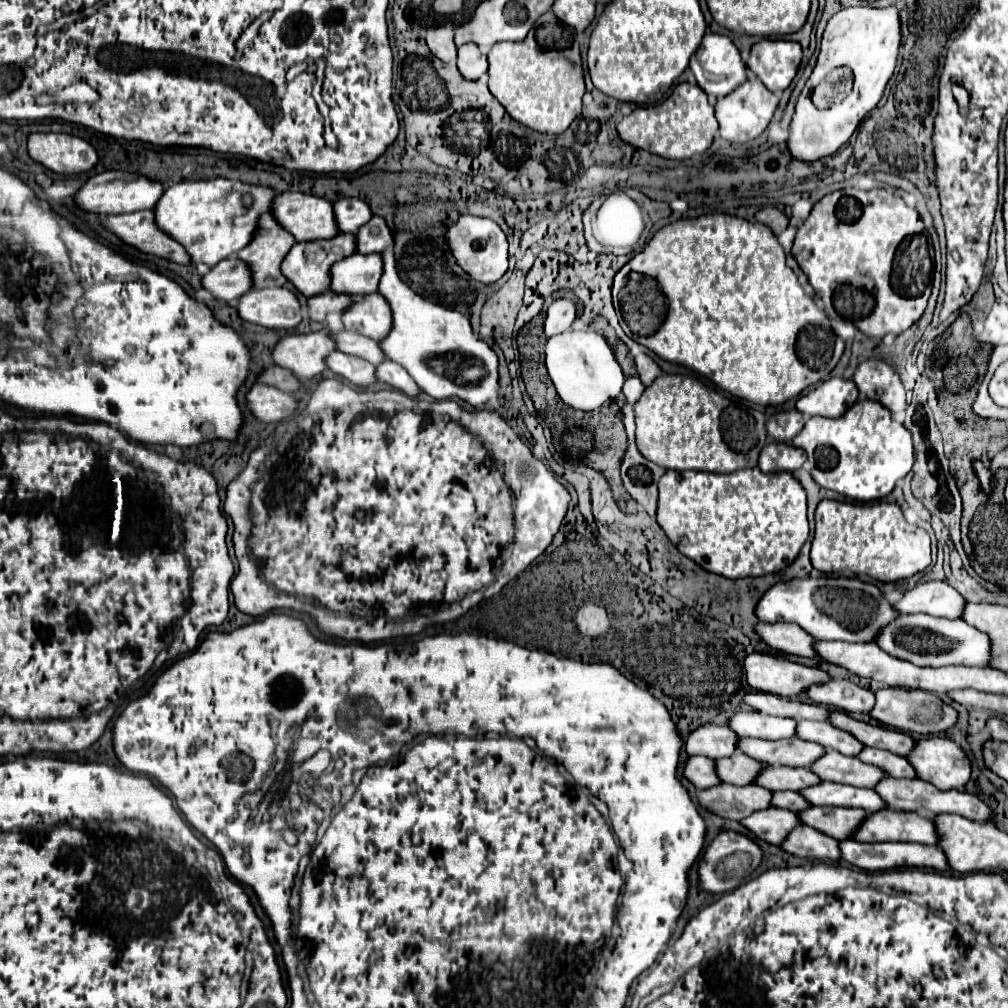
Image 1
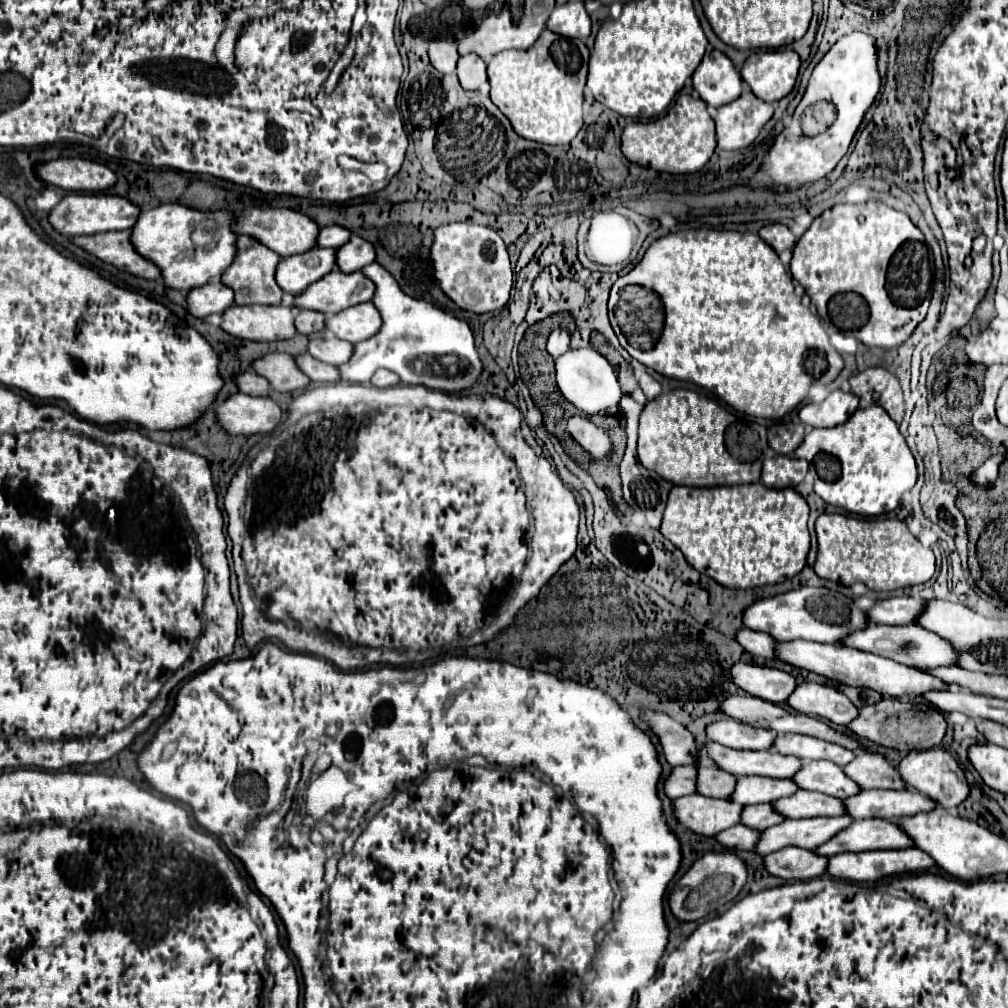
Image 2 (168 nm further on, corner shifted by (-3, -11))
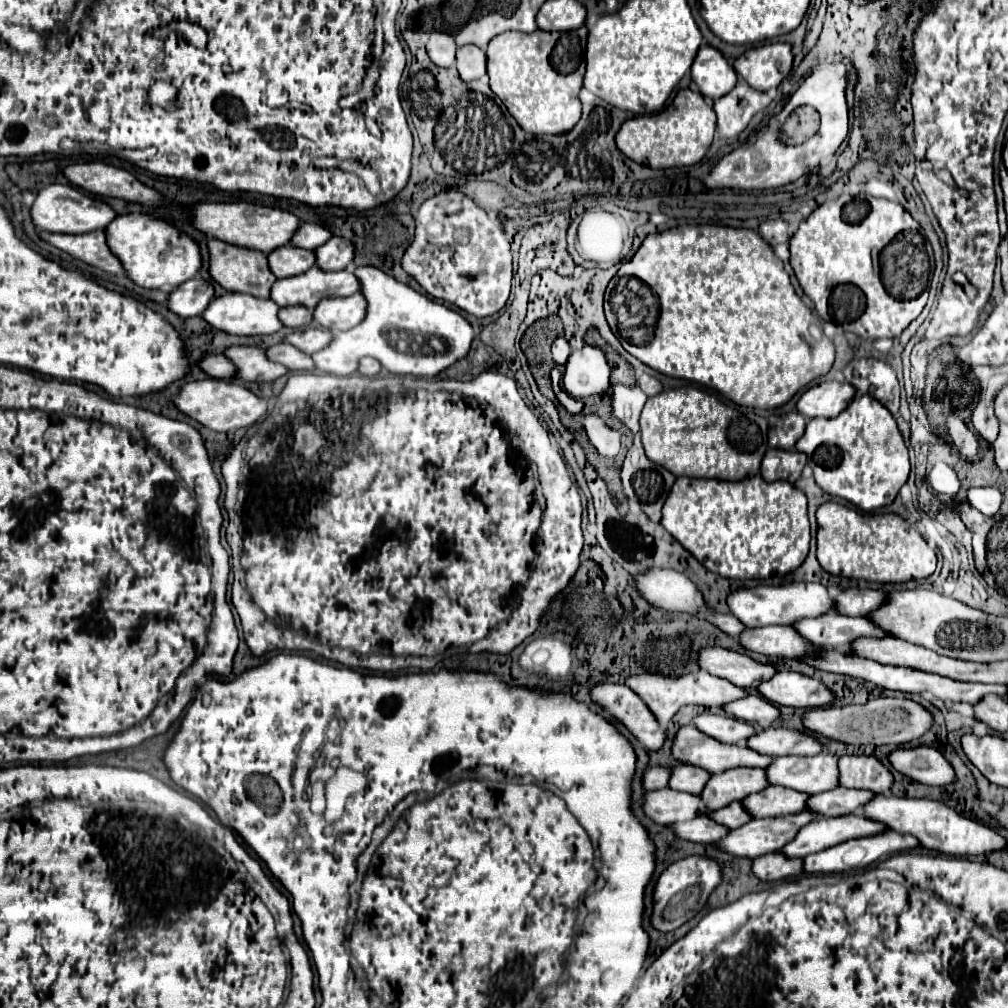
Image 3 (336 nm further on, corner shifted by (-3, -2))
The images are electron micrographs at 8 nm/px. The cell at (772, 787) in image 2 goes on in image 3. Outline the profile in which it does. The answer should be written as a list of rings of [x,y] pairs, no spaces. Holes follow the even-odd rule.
[[[752,767],[728,769],[712,775],[702,791],[702,807],[712,813],[726,807],[732,801],[744,799],[746,795],[766,789],[766,771]]]

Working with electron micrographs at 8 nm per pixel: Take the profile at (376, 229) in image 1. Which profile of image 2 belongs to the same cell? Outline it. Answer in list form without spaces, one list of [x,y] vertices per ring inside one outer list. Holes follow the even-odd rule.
[[[352,236],[336,252],[336,268],[346,274],[358,272],[372,262],[374,262],[374,248],[370,248],[370,242],[362,240],[360,236]]]

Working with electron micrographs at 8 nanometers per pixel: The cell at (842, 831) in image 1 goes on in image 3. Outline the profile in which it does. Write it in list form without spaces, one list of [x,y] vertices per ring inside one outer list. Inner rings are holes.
[[[802,811],[784,817],[752,819],[746,825],[730,831],[730,835],[718,841],[716,847],[738,857],[754,859],[758,855],[782,849],[796,837],[798,829],[802,829],[804,825],[808,825],[818,817],[820,815],[814,815],[814,811]]]

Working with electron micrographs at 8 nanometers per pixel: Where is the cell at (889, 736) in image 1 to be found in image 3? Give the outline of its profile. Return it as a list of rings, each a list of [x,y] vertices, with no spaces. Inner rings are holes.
[[[750,695],[746,699],[738,699],[732,705],[724,707],[726,711],[730,711],[734,717],[740,717],[752,725],[760,725],[760,727],[770,727],[776,721],[780,721],[780,711],[778,707],[770,705],[770,701]]]

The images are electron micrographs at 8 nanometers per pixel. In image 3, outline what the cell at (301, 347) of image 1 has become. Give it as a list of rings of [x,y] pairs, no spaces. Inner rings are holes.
[[[230,347],[226,357],[238,367],[238,377],[244,381],[276,381],[290,369],[266,359],[266,349],[262,347]]]

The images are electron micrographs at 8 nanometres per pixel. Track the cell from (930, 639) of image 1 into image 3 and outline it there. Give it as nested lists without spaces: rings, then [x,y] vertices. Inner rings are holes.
[[[836,611],[816,619],[802,619],[794,623],[794,629],[812,643],[830,649],[832,647],[844,649],[846,645],[850,645],[854,639],[860,637],[876,637],[876,639],[892,637],[868,617],[848,617]]]

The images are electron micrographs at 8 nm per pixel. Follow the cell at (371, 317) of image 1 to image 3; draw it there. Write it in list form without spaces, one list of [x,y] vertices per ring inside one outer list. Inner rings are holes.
[[[362,293],[350,297],[322,299],[312,311],[314,321],[330,331],[346,331],[356,327],[366,317],[366,299]]]

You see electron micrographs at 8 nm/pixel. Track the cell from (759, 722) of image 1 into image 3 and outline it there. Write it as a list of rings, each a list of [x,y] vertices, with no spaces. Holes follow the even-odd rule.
[[[702,713],[694,719],[694,725],[718,739],[720,743],[746,743],[746,739],[750,739],[750,735],[756,735],[756,729],[736,717],[724,717],[724,715],[712,715],[712,713]]]

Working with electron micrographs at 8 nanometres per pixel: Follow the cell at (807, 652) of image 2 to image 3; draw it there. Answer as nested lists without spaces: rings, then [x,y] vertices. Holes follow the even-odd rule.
[[[760,627],[746,629],[738,641],[756,653],[768,657],[796,657],[802,659],[802,651],[810,651],[810,647],[820,647],[798,635],[794,627]]]

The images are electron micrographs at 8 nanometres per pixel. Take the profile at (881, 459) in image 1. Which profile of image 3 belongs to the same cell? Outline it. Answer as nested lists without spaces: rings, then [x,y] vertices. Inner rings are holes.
[[[856,395],[852,403],[832,419],[810,419],[796,451],[808,455],[818,487],[836,497],[844,497],[862,509],[876,509],[892,503],[910,475],[908,447],[898,431],[892,413],[870,395]]]

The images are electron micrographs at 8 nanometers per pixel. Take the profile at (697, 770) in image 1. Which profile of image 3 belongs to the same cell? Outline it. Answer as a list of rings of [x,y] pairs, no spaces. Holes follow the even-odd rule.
[[[650,767],[644,773],[644,787],[648,791],[664,789],[664,787],[668,787],[668,779],[670,779],[670,769],[668,767]]]

